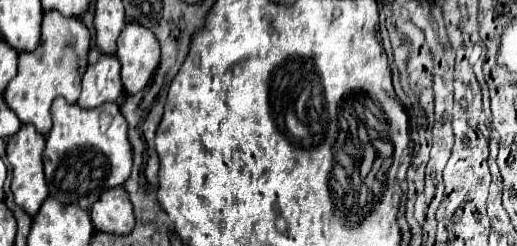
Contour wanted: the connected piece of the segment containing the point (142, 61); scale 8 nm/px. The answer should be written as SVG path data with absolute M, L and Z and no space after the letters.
M129 22L119 36L115 56L121 62L125 92L137 94L151 82L153 72L159 66L159 44L153 32L147 32L141 24Z

